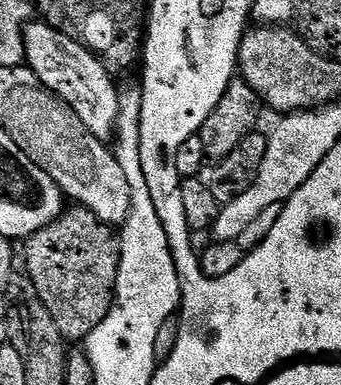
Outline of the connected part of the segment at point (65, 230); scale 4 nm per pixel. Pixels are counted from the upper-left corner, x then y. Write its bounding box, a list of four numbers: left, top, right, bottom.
[24,206,122,341]

